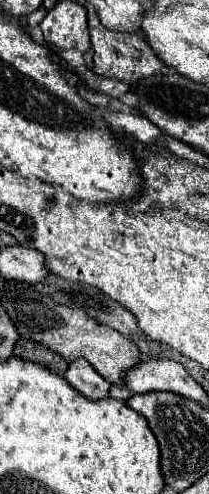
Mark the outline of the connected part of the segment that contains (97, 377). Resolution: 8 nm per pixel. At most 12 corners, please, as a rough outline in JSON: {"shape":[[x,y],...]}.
{"shape":[[83,358],[69,364],[65,380],[89,400],[111,384]]}

